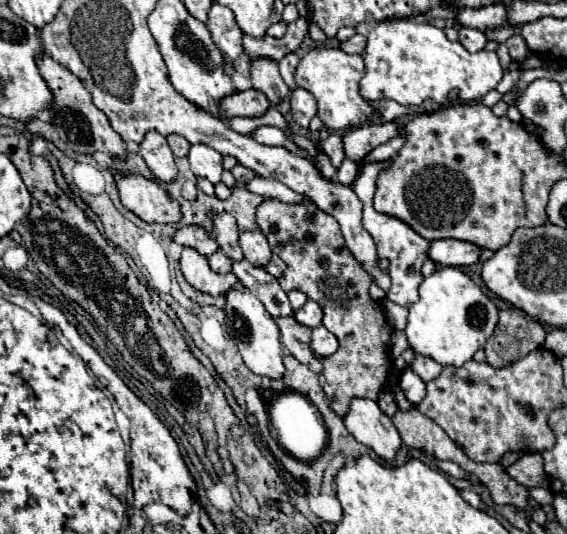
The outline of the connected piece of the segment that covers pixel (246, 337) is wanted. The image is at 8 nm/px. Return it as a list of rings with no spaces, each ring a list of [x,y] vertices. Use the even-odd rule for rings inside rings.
[[[229,291],[227,293],[227,305],[225,305],[225,315],[227,315],[227,331],[233,337],[233,341],[239,347],[239,353],[243,357],[243,363],[247,365],[249,371],[261,377],[269,379],[281,379],[285,375],[283,367],[283,345],[279,341],[279,331],[275,319],[265,311],[263,303],[251,293],[251,291]]]

